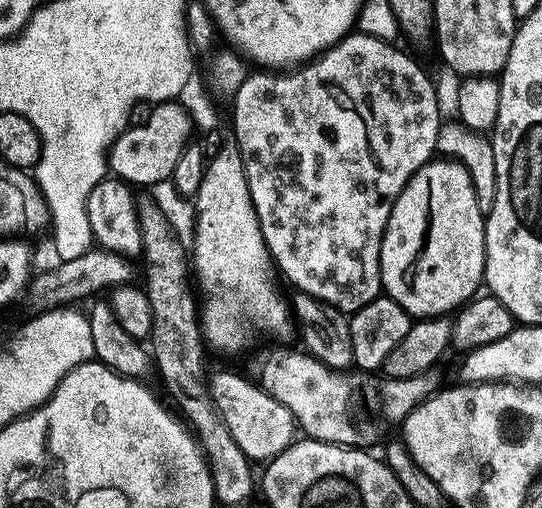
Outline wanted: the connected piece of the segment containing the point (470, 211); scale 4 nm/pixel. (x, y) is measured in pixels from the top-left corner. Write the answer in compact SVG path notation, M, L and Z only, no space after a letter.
M428 161L404 187L389 217L379 260L382 292L394 299L412 318L442 317L450 314L450 309L458 310L467 305L480 292L485 281L483 268L486 258L485 209L479 204L469 171L460 161Z

